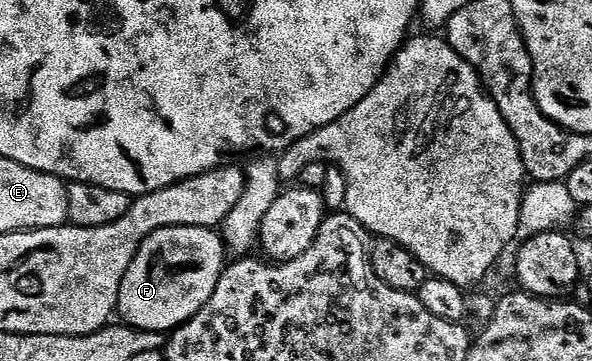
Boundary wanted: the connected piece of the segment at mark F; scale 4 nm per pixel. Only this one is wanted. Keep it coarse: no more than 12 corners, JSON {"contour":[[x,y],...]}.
{"contour":[[216,228],[141,244],[120,320],[168,334],[211,299],[226,264]]}

